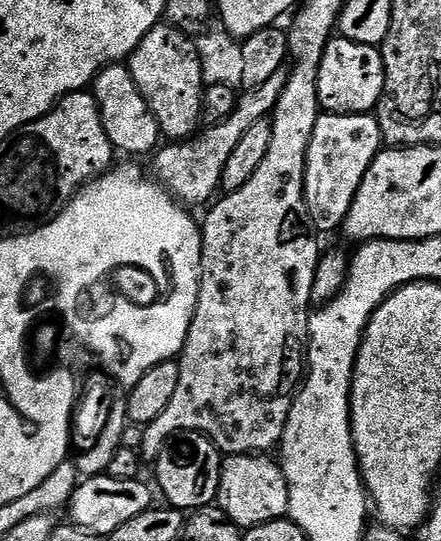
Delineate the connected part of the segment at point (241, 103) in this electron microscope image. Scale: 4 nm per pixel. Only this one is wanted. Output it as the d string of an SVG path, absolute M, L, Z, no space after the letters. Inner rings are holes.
M286 70L273 73L273 77L265 81L265 85L244 90L235 100L233 113L229 113L225 121L200 130L190 139L168 142L166 144L168 147L160 146L153 155L153 160L155 159L154 178L166 187L178 202L188 208L196 209L195 207L207 202L210 204L216 198L215 191L220 190L219 182L221 173L225 169L225 161L229 161L233 149L237 146L237 141L241 141L241 137L245 137L245 132L257 121L270 116L275 109L277 97L281 97L281 89L285 89L286 80Z

